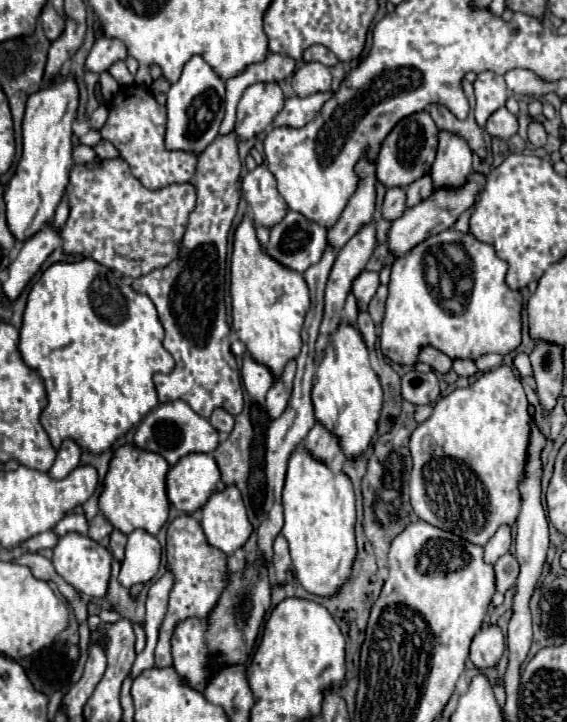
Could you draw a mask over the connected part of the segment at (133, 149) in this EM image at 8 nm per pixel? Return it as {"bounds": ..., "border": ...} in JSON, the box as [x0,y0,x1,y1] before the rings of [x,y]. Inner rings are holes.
{"bounds":[102,84,198,190],"border":[[[130,84],[130,86],[122,86],[118,90],[118,94],[114,96],[112,104],[110,104],[110,114],[108,114],[108,120],[106,124],[102,126],[102,138],[112,142],[118,150],[120,150],[120,156],[130,164],[130,170],[132,174],[150,190],[156,190],[156,188],[162,188],[162,186],[168,186],[168,184],[174,184],[174,182],[188,182],[192,180],[194,172],[196,172],[196,162],[198,162],[198,156],[194,152],[186,152],[186,150],[168,150],[164,146],[164,134],[166,134],[166,106],[158,104],[152,90],[146,88],[146,86],[140,86],[140,84]]]}

